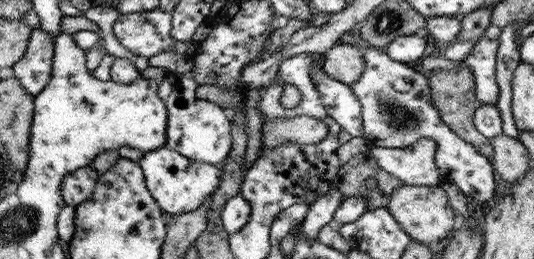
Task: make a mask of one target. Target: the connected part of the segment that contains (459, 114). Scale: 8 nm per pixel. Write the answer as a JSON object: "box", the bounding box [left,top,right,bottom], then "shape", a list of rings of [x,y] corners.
{"box":[428,62,493,162],"shape":[[[460,62],[460,67],[449,70],[431,72],[428,77],[430,101],[439,111],[440,117],[451,130],[455,131],[465,142],[471,143],[481,154],[491,162],[493,147],[490,140],[475,128],[474,112],[479,102],[476,97],[476,82],[474,74],[466,64]]]}

